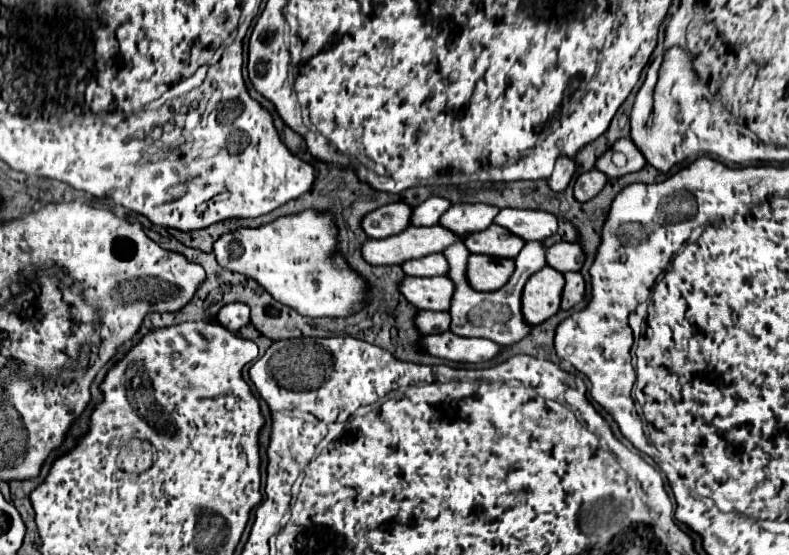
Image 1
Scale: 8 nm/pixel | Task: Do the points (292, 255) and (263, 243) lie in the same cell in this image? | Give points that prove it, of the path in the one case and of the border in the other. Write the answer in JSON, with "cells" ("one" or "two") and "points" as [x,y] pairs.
{"cells":"one","points":[[276,251]]}

